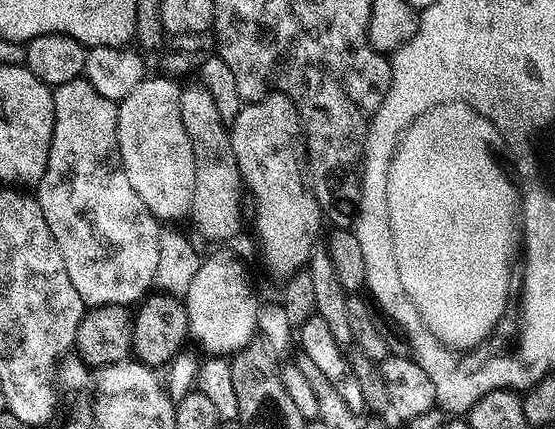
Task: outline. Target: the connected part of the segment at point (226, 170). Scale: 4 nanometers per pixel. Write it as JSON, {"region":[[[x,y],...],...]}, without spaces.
{"region":[[[194,84],[194,86],[185,87],[182,90],[180,96],[180,120],[184,120],[184,128],[188,132],[190,137],[190,143],[192,144],[192,156],[196,160],[196,184],[194,185],[194,191],[192,192],[192,208],[190,209],[189,217],[194,218],[194,226],[198,229],[198,234],[202,238],[207,238],[210,242],[218,242],[214,244],[226,244],[229,238],[234,238],[238,234],[238,229],[242,226],[242,194],[244,198],[244,190],[242,185],[242,177],[238,171],[238,165],[236,164],[236,156],[232,152],[232,144],[230,143],[230,131],[227,123],[223,122],[220,116],[219,110],[216,108],[216,104],[212,101],[212,96],[208,96],[208,92],[201,84]]]}

